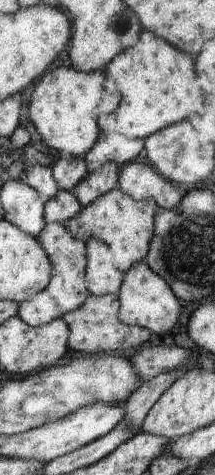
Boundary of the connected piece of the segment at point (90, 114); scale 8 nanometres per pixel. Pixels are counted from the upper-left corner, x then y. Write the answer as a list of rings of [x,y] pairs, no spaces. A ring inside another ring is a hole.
[[[56,67],[38,80],[31,94],[28,115],[48,147],[68,157],[82,157],[96,143],[100,133],[98,115],[110,113],[120,103],[120,93],[106,93],[102,83],[102,71],[78,73],[70,67]]]

